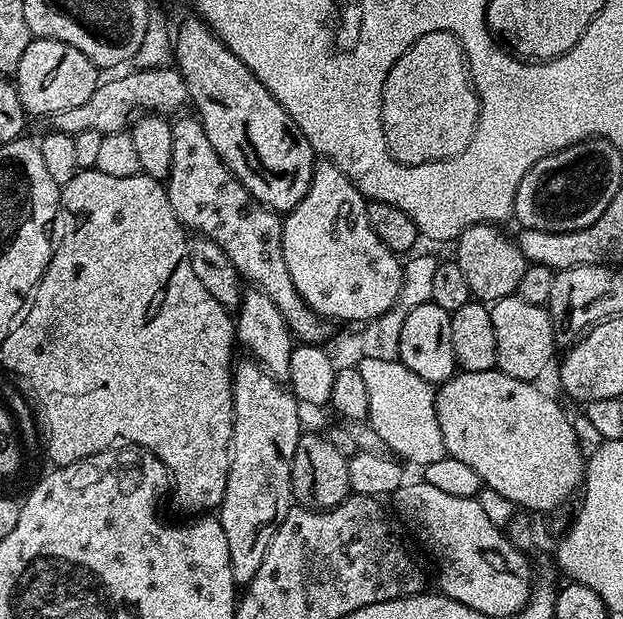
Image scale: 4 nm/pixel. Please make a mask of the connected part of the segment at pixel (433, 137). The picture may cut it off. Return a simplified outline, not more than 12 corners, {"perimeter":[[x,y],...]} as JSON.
{"perimeter":[[422,35],[381,93],[398,162],[466,149],[481,100],[459,38]]}

